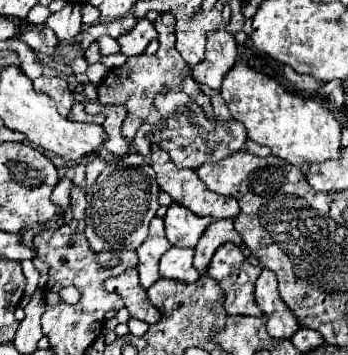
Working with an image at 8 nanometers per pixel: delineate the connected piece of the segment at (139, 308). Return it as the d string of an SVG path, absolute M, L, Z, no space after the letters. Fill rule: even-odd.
M127 269L123 275L109 277L103 285L107 291L115 291L123 297L131 317L141 319L145 323L157 323L161 319L161 313L147 299L147 291L139 285L137 269Z

